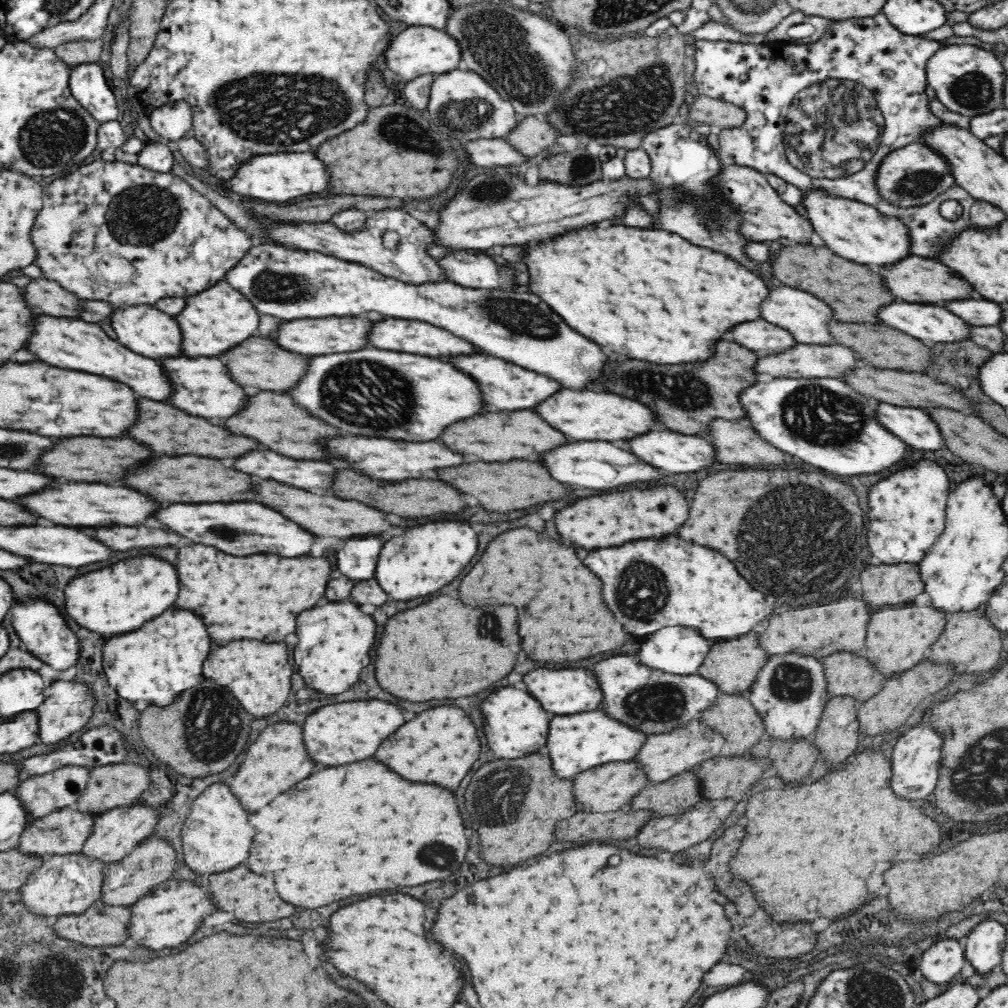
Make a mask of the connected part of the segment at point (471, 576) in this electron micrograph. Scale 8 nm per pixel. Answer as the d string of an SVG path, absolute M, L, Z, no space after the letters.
M516 528L496 536L474 568L462 578L458 594L460 602L472 608L512 604L518 610L522 650L538 662L576 662L624 644L624 626L608 614L600 594L600 582L576 558L574 548L564 548L554 540L542 540L530 528Z

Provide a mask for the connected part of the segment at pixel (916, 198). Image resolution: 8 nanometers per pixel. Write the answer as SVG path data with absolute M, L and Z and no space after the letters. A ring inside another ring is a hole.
M922 138L888 154L880 163L876 181L878 181L880 193L889 202L904 207L926 205L952 185L957 184L956 177L952 175L948 157L942 151L928 145Z

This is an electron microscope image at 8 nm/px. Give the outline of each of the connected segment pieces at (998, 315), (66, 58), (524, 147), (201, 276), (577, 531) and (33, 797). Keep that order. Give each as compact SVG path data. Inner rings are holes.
M956 300L956 304L940 304L946 306L946 309L954 311L962 318L968 318L972 326L1000 326L1004 322L1004 310L990 300Z
M107 39L78 40L61 44L53 48L55 55L72 68L88 63L97 63L102 54L102 46L107 43Z
M528 116L520 120L519 128L507 136L507 140L516 149L520 149L524 155L536 156L544 152L546 148L558 144L560 136L563 136L557 128L548 122L544 116Z
M99 159L78 168L76 171L60 177L44 186L44 204L42 210L39 212L40 218L36 220L34 226L34 234L32 234L32 241L36 247L36 266L40 267L43 276L50 280L56 280L68 291L78 295L81 299L87 300L103 300L106 302L118 302L118 306L124 304L154 304L161 298L170 298L170 296L194 296L198 292L204 292L208 288L212 288L216 282L225 280L226 274L234 268L252 246L254 240L252 236L246 234L244 229L239 228L234 224L234 220L230 220L224 212L212 206L212 202L197 192L184 181L184 179L174 176L172 173L161 173L148 169L148 167L141 167L138 164L130 164L122 161L104 161ZM104 242L112 242L116 250L108 250L108 246L104 246ZM154 290L166 290L160 296L146 296L144 292L154 292Z
M650 488L650 490L628 490L608 496L584 498L554 516L556 530L562 538L578 542L580 548L610 548L616 544L662 538L676 532L688 518L688 504L674 488Z
M66 765L58 770L24 780L16 798L32 818L42 818L56 808L70 806L80 798L88 782L90 768Z

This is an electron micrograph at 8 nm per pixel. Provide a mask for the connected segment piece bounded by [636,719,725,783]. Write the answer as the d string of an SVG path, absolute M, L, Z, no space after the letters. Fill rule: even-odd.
M694 719L670 734L648 736L636 756L636 762L650 782L663 783L678 774L692 771L701 762L718 757L723 754L723 747L724 739L718 733L701 724L699 719Z

